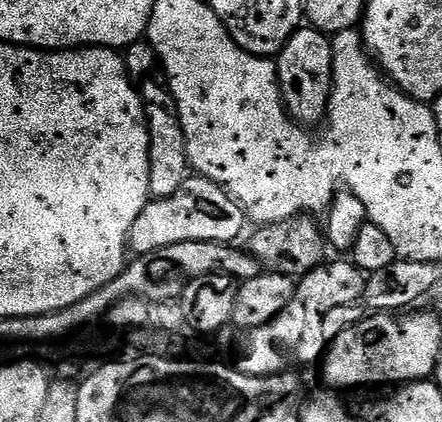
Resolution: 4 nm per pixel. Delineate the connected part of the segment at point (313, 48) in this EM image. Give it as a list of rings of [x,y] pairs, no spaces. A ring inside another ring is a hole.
[[[298,28],[276,55],[277,79],[281,85],[281,99],[294,122],[309,128],[312,122],[326,117],[329,93],[333,90],[333,43],[330,35],[312,28]]]

